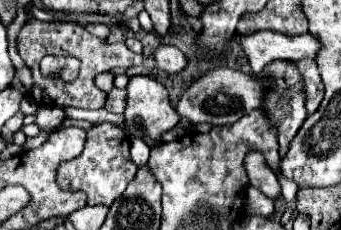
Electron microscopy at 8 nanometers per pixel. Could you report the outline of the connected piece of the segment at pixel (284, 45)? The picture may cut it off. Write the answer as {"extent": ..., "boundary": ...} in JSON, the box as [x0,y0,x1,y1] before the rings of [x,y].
{"extent":[240,30,318,74],"boundary":[[[258,30],[246,36],[240,36],[242,50],[246,52],[254,74],[260,74],[262,68],[274,60],[298,60],[298,58],[316,58],[318,40],[312,34],[286,36],[274,30]]]}

